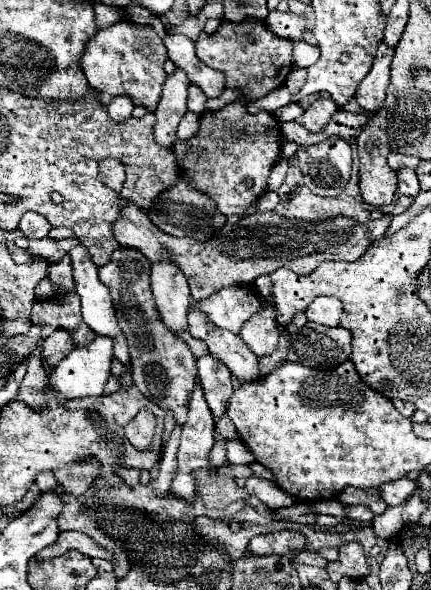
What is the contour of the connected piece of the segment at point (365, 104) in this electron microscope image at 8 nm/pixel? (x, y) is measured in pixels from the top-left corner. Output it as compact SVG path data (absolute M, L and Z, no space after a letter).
M379 42L371 72L363 78L359 84L355 98L367 112L375 112L375 108L381 108L385 90L389 86L389 72L391 72L391 60L393 60L393 48L385 42Z

